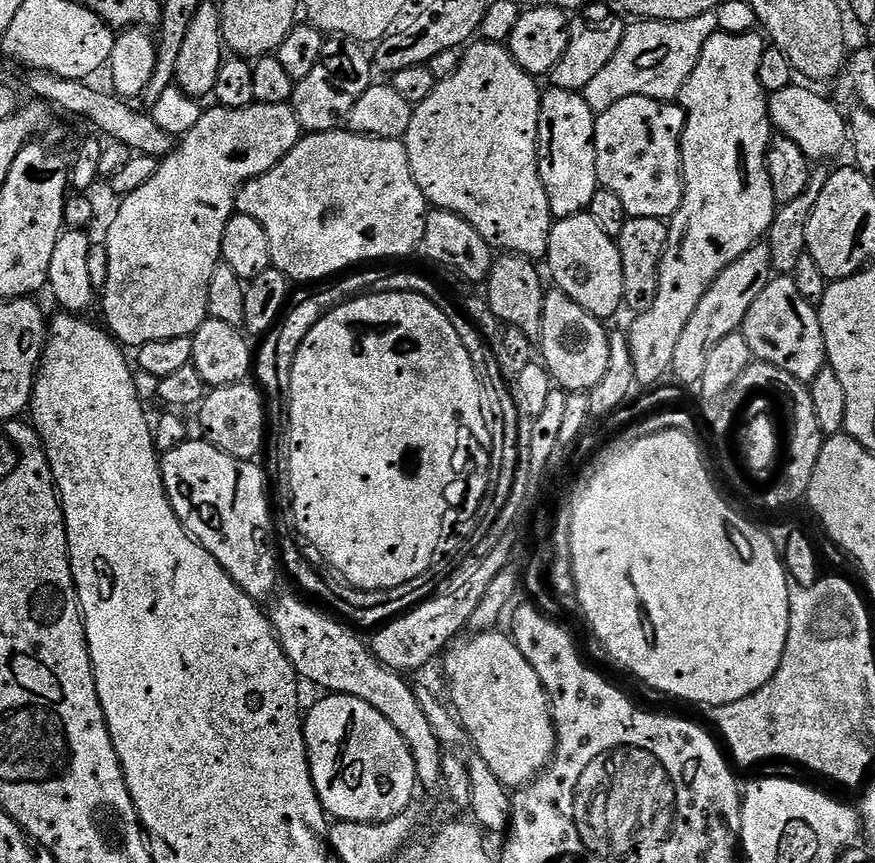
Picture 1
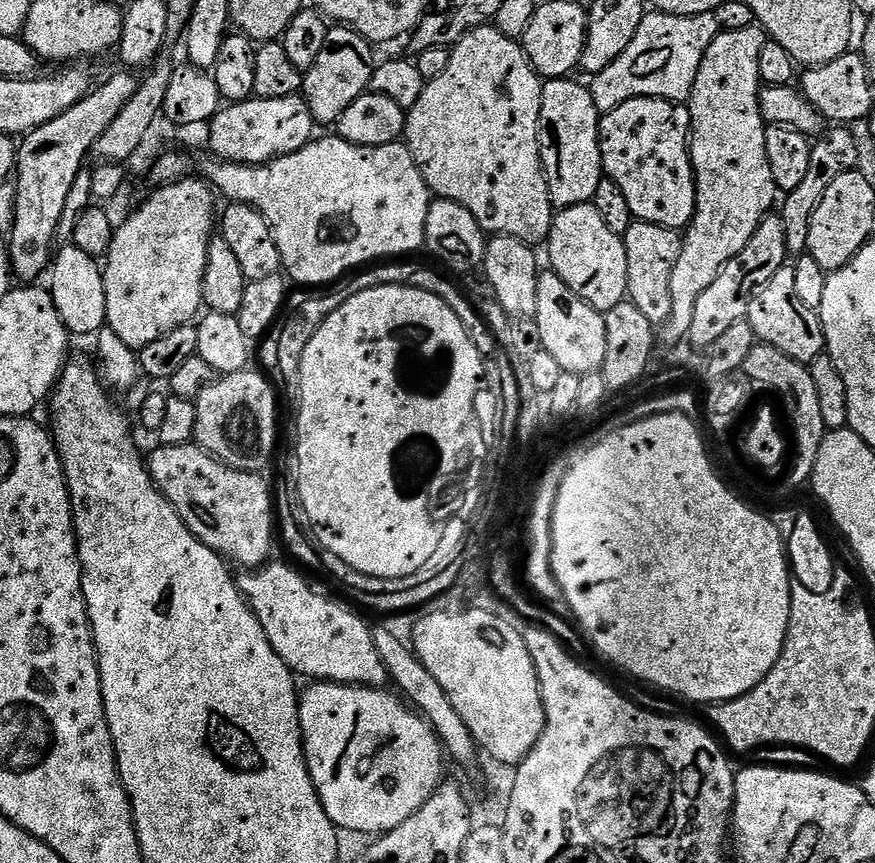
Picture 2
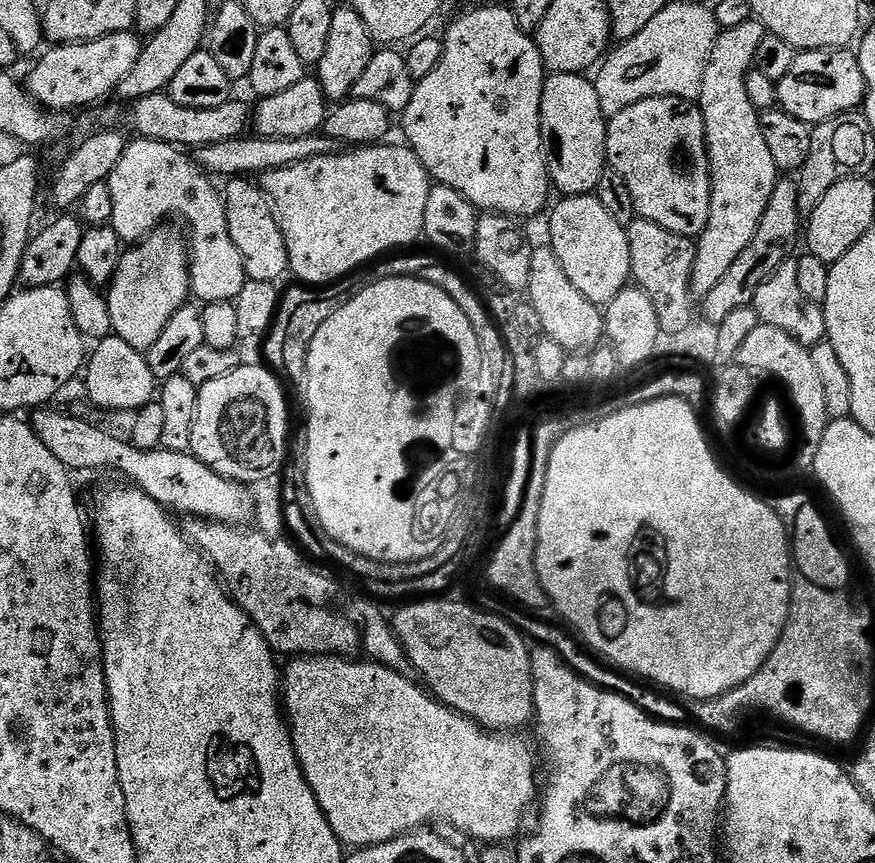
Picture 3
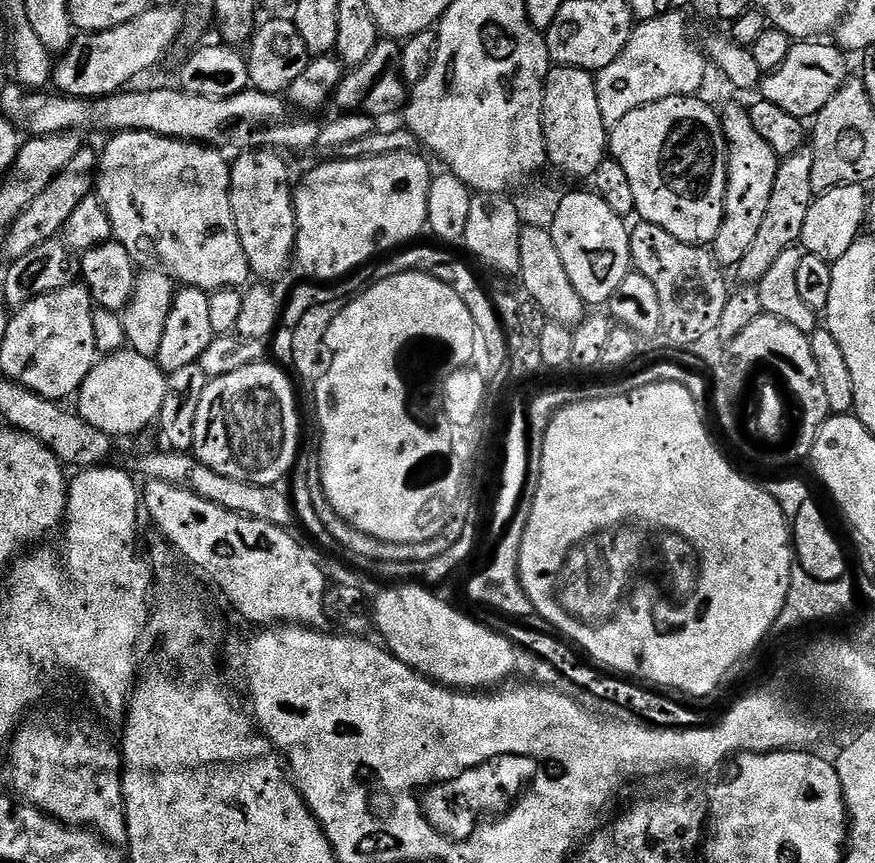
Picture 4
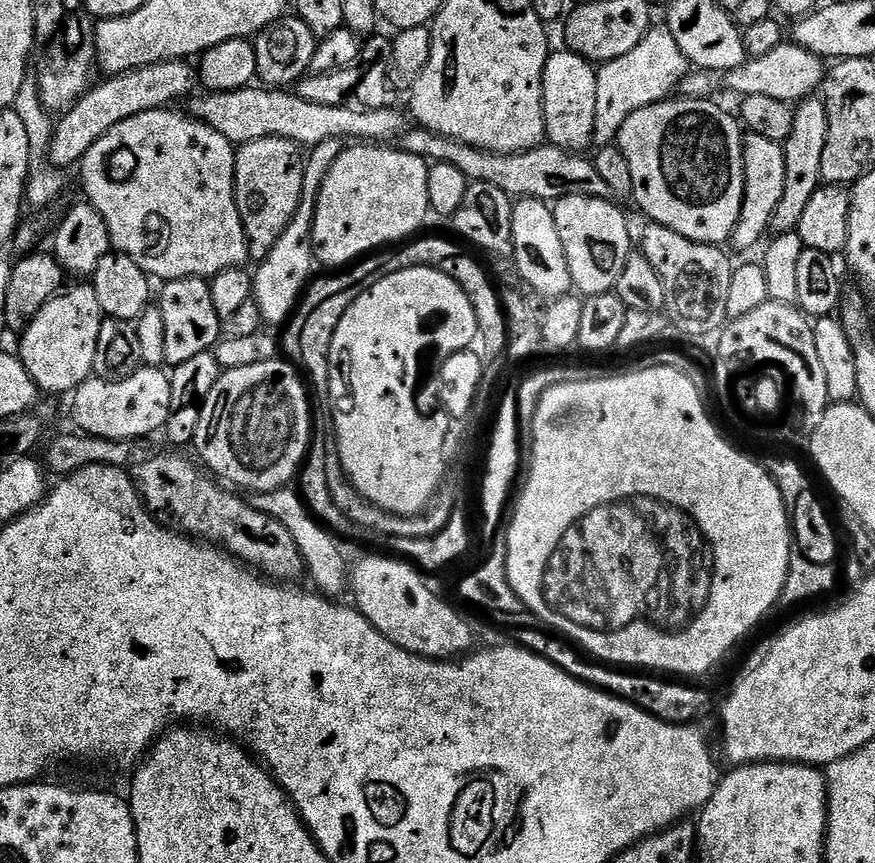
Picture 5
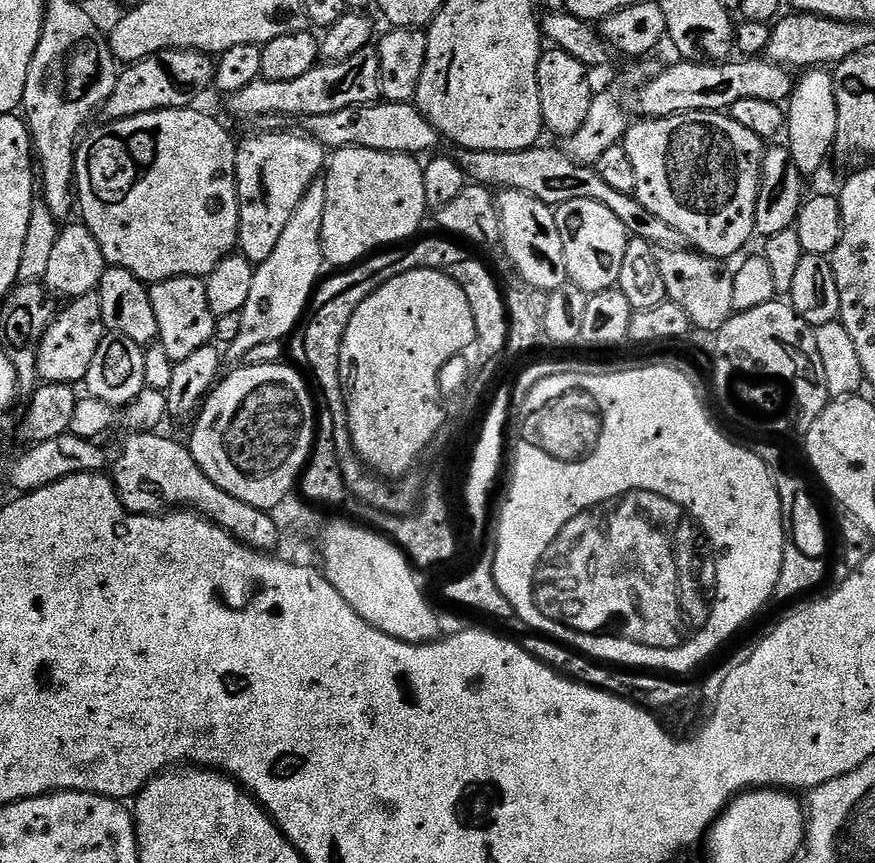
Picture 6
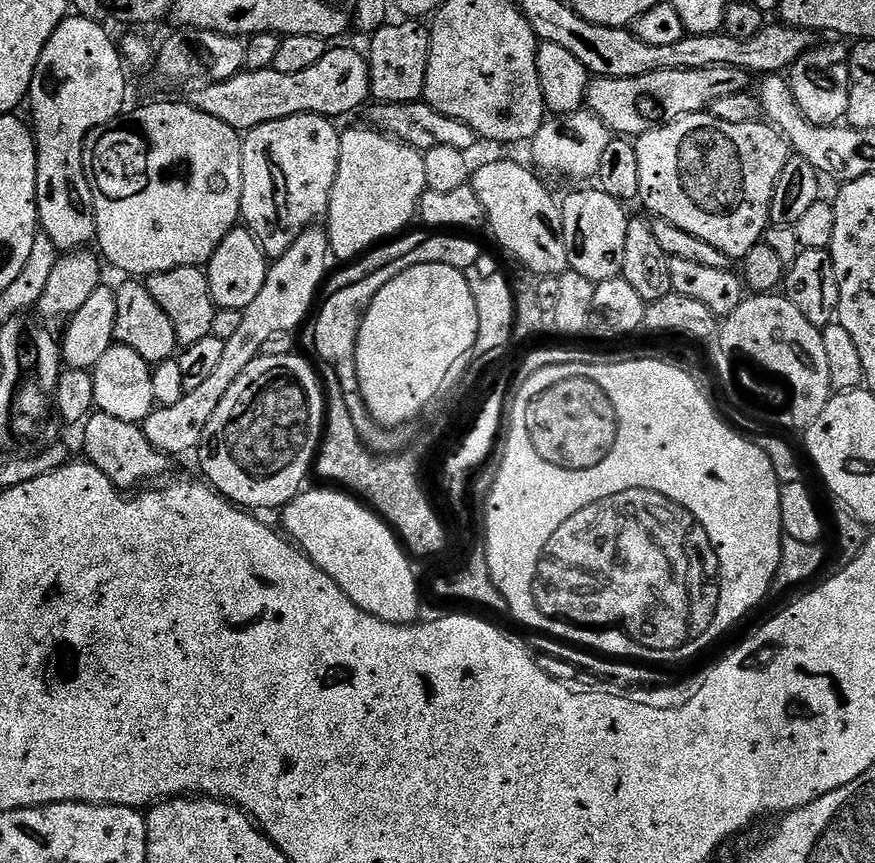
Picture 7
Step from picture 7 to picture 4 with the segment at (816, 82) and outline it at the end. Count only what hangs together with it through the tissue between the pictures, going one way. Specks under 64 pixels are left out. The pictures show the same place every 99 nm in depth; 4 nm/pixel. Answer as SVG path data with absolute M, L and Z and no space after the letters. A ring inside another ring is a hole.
M805 146L794 154L780 160L780 169L774 178L774 191L770 194L770 203L766 205L766 214L762 218L762 227L754 237L748 253L742 262L736 265L734 275L744 286L759 285L760 280L774 266L782 255L782 250L790 250L800 244L802 226L806 223L806 213L810 211L814 199L810 177L814 170L814 154L811 147Z

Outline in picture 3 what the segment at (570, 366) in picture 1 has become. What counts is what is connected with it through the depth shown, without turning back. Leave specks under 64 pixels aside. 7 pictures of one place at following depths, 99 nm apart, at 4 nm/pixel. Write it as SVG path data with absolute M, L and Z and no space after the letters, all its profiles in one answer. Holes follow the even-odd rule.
M537 247L530 258L530 282L526 289L526 299L538 310L538 319L542 322L542 330L547 339L558 342L564 351L569 354L580 354L585 350L591 350L601 343L604 336L604 314L601 305L590 302L570 278L566 278L566 270L558 262L558 258L552 253L551 247Z

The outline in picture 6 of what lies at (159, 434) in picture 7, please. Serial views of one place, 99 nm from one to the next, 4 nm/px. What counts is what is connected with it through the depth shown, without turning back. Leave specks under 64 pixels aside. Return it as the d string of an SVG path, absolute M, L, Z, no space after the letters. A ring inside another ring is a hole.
M318 178L302 194L302 202L298 202L298 210L294 210L294 218L286 230L282 230L282 238L278 238L278 246L274 246L270 258L266 262L255 265L254 282L250 282L250 298L246 298L244 311L240 313L242 327L238 330L238 338L227 345L226 356L232 362L244 362L250 350L266 342L284 342L287 336L305 319L310 301L321 283L320 271L326 268L324 251L322 250L322 218L326 214L326 186L323 179Z

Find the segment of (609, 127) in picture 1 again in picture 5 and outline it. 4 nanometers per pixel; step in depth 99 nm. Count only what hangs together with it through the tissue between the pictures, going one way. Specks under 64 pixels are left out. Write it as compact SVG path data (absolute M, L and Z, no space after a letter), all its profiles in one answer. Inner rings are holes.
M669 98L661 104L651 104L626 118L622 122L622 130L618 137L618 147L622 154L626 154L626 162L630 165L630 175L634 177L634 190L632 191L632 200L649 217L651 223L661 224L678 234L682 238L690 238L699 244L715 244L724 246L731 241L734 234L734 226L738 226L738 218L742 214L742 198L744 197L744 136L742 135L741 125L738 123L735 115L727 116L720 108L715 108L708 98Z

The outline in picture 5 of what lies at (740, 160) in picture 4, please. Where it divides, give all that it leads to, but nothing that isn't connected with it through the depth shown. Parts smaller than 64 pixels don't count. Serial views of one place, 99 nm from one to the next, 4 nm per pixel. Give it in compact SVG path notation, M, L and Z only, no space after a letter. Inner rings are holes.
M745 135L742 214L738 218L738 226L734 226L734 234L730 241L731 247L736 247L740 252L748 252L760 239L763 241L769 235L774 210L778 210L778 202L782 202L782 189L786 186L785 180L786 158L783 147L779 144L772 144L761 136Z

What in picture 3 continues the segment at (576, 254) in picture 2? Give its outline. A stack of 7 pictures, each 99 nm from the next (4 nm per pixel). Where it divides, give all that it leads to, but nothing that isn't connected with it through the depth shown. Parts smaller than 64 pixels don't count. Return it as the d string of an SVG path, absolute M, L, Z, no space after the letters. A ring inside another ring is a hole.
M594 194L587 196L565 196L559 201L556 209L551 209L552 217L548 220L548 236L552 253L558 258L562 270L566 270L566 278L586 294L590 302L606 306L626 287L632 275L630 266L630 246L625 225L614 222L610 214L602 207L602 202Z

